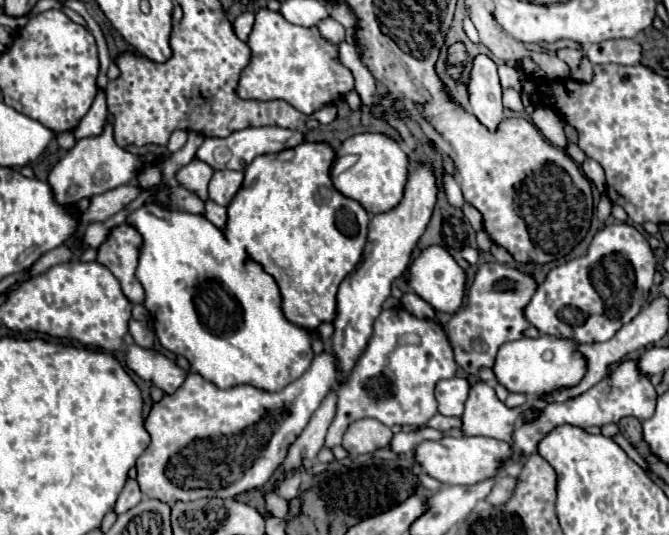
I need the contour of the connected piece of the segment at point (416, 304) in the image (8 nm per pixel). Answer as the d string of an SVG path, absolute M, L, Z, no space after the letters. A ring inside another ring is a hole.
M406 293L400 301L402 301L404 309L406 309L408 313L416 315L416 317L424 319L434 319L434 317L436 317L436 311L434 311L424 299L420 299L416 293Z

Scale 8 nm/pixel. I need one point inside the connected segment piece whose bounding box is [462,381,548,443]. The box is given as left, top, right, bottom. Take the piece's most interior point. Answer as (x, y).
(485, 414)

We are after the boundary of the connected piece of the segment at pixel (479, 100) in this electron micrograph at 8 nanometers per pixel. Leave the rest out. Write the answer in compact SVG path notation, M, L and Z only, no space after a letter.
M486 55L474 57L472 77L468 85L472 115L488 129L496 131L504 121L504 105L502 105L502 87L496 71L496 63Z

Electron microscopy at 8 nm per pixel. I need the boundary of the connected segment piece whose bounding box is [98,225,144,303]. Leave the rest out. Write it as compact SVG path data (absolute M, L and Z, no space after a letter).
M120 225L112 229L108 241L98 249L98 261L114 273L130 303L144 301L144 289L134 275L140 245L142 237L136 233L136 229L130 225Z

